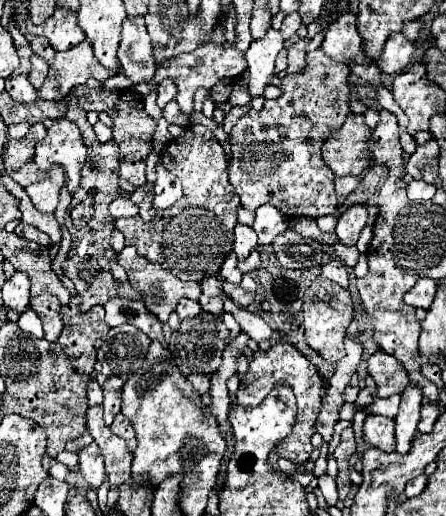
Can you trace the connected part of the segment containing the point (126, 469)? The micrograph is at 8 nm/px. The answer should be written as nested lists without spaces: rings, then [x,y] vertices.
[[[93,406],[87,410],[87,430],[91,432],[95,444],[101,450],[105,472],[111,482],[109,494],[117,494],[119,486],[131,478],[131,462],[133,454],[127,450],[125,440],[117,438],[105,424],[103,424],[103,410],[101,406]]]

